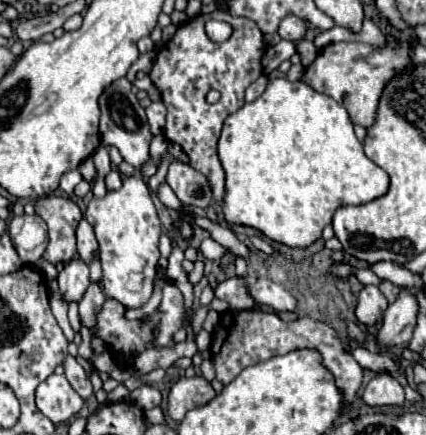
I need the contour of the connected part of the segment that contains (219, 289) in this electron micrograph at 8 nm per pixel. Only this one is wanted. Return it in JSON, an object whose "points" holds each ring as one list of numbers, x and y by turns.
{"points":[[234,276,230,280,224,280,214,288,214,292,216,298,226,300,230,304,230,310,258,310,258,302,250,296,244,278]]}

